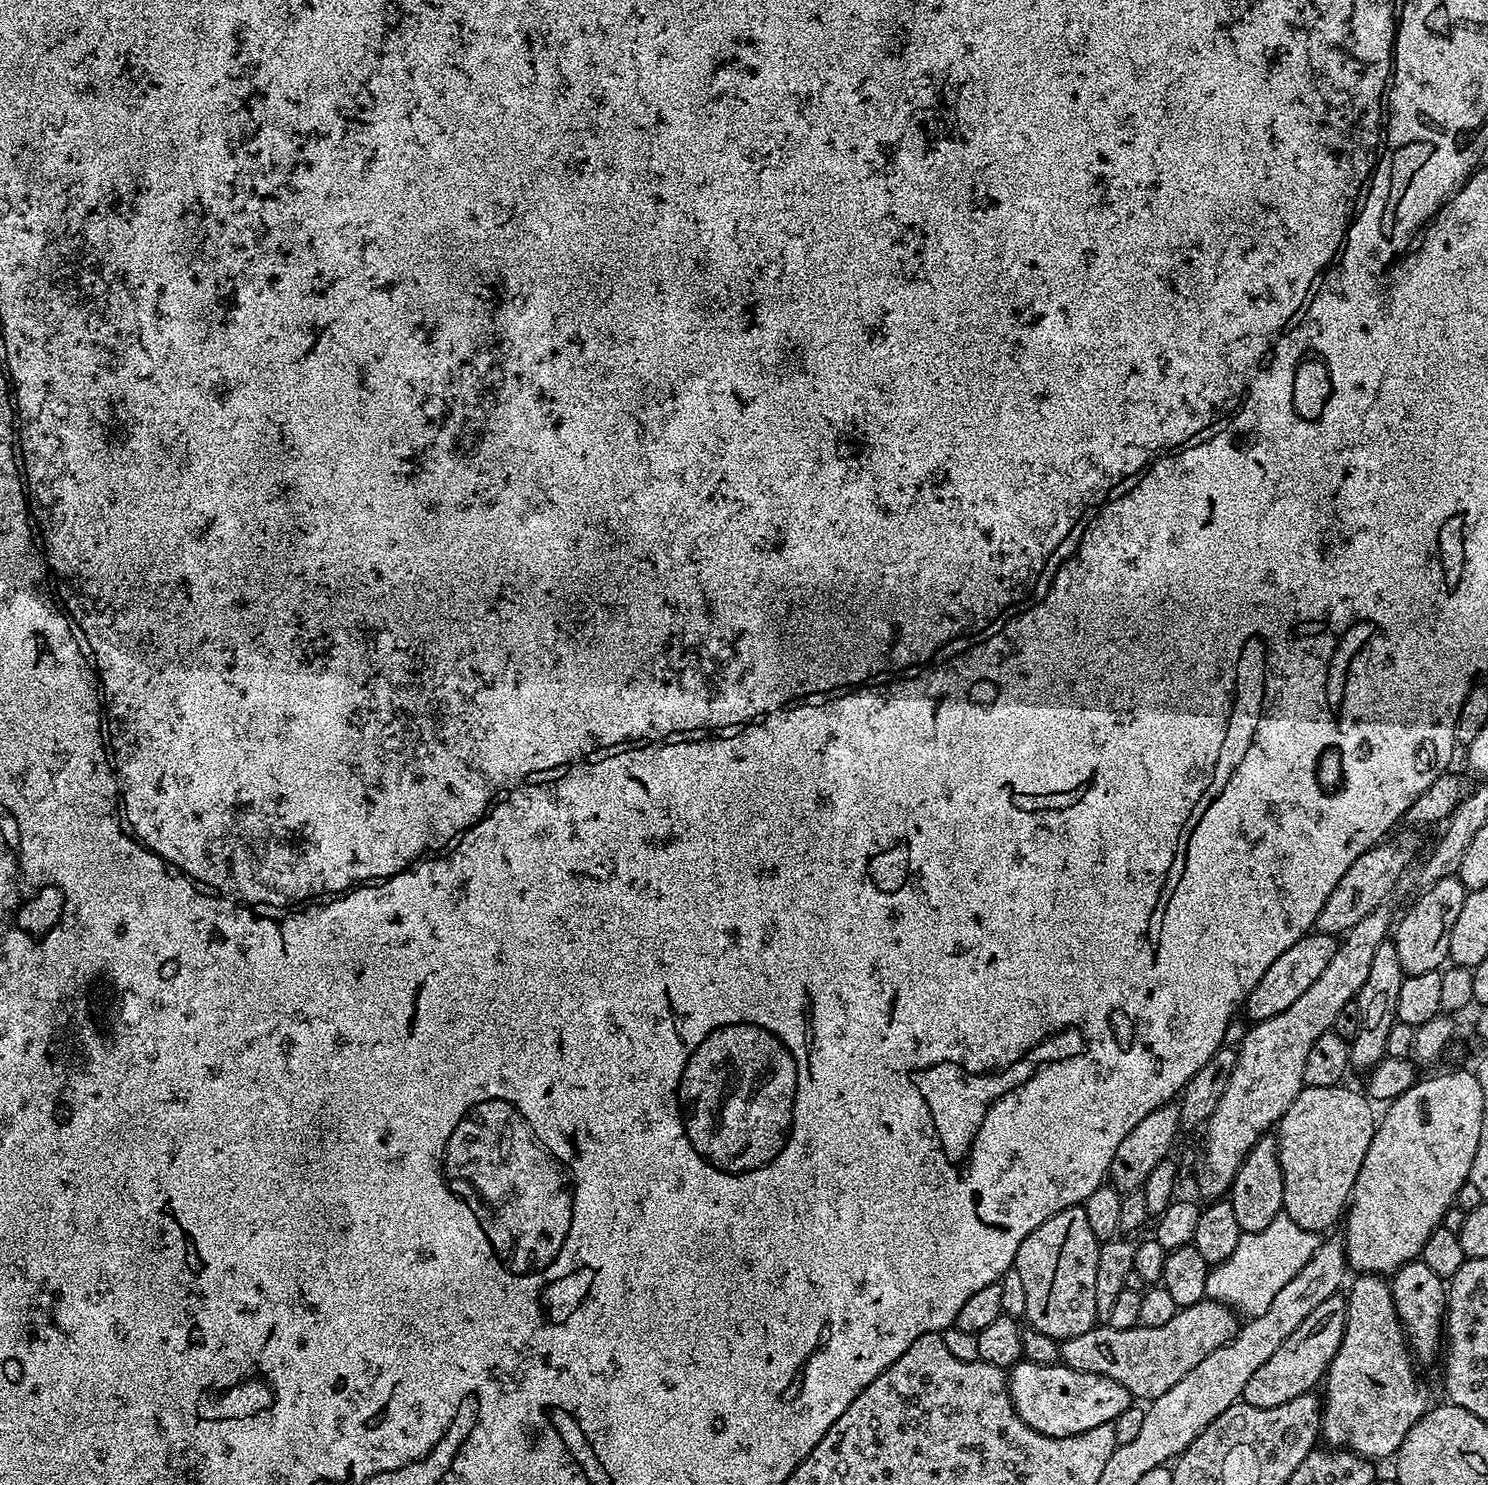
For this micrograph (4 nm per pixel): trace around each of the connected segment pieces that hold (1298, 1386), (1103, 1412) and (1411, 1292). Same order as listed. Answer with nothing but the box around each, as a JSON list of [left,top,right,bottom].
[[1242,1294,1348,1406],[1006,1359,1134,1436],[1390,1259,1448,1364]]

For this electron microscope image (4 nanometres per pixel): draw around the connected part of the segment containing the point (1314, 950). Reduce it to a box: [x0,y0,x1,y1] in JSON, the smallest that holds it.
[1246,930,1337,1021]

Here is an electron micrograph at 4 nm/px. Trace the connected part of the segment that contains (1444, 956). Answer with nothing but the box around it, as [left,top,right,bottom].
[1394,876,1466,976]

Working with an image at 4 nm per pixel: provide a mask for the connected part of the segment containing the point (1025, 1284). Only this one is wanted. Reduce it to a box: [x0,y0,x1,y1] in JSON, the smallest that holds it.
[1013,1206,1101,1342]

